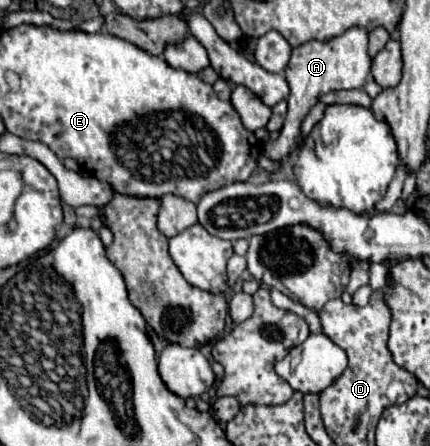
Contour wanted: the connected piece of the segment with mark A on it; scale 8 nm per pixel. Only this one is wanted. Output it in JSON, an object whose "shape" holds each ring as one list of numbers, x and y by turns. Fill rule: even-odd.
{"shape":[[350,28,342,36,336,36,328,42,310,40,298,48,292,50,292,58,286,66,286,80,290,86,288,96,288,116,284,122,284,128,276,142,264,142,262,152,274,162,280,162,282,158,298,152,302,146,302,134,300,126,302,120,308,116,310,108,320,100,320,96,336,90,352,90,362,88,366,82,366,76,370,74,370,56,368,56,368,32,364,28]]}

